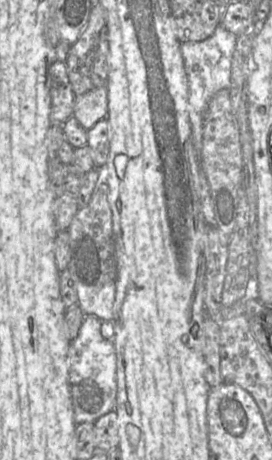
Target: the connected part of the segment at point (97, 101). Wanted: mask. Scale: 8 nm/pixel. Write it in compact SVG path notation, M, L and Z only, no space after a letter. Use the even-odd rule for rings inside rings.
M106 86L93 89L83 95L75 95L73 117L89 130L108 114L108 90Z

